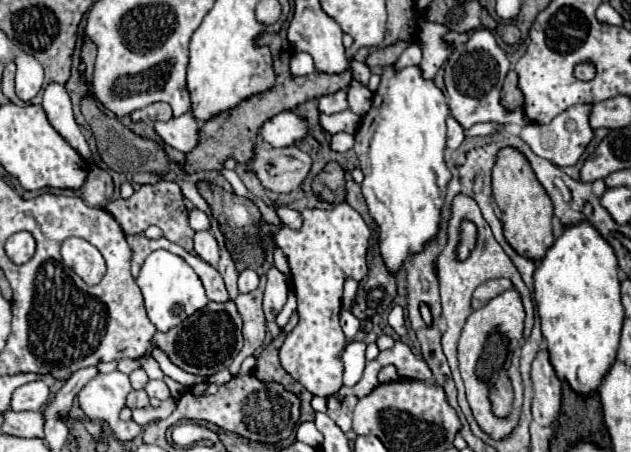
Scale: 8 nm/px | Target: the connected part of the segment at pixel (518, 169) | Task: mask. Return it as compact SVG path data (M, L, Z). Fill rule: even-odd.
M505 147L493 167L493 199L501 209L501 223L507 243L523 257L539 261L545 257L547 249L555 243L551 219L553 205L541 183L537 181L529 161L515 149Z

